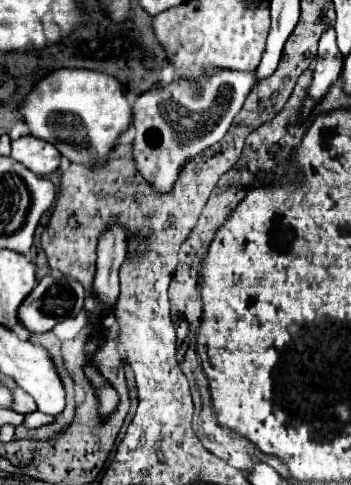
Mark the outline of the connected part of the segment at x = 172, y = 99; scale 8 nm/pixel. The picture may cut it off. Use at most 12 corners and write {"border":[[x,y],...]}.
{"border":[[254,73],[140,95],[132,157],[168,195],[226,135]]}

